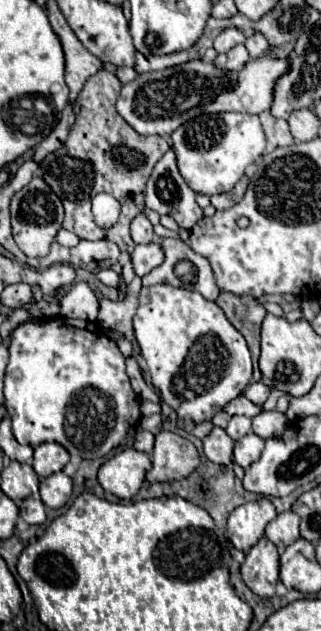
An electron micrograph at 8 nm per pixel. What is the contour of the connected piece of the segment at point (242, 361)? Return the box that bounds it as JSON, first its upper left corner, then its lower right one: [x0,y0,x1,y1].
[134,284,252,424]

